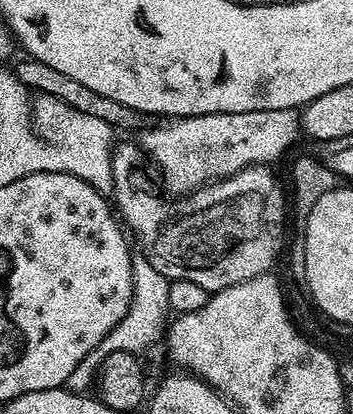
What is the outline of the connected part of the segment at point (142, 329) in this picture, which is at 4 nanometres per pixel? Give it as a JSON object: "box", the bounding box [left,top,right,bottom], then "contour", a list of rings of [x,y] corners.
{"box":[66,254,170,393],"contour":[[[141,254],[132,257],[133,264],[133,300],[130,301],[129,312],[122,318],[120,324],[117,324],[113,331],[105,336],[101,344],[94,349],[94,352],[81,360],[77,368],[69,374],[69,380],[66,389],[75,393],[86,393],[96,379],[97,371],[103,363],[104,358],[113,354],[113,352],[129,351],[131,353],[141,354],[151,344],[164,337],[169,317],[169,288],[170,279],[161,276],[147,258]]]}

